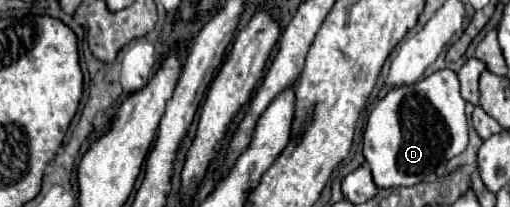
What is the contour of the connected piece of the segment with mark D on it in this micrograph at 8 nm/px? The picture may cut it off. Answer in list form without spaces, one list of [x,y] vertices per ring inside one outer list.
[[[439,70],[411,86],[395,86],[393,90],[389,90],[389,94],[369,114],[363,138],[365,160],[371,168],[377,188],[381,190],[419,184],[427,180],[431,174],[439,174],[445,162],[461,154],[465,148],[467,148],[465,100],[459,94],[459,80],[453,70]]]

